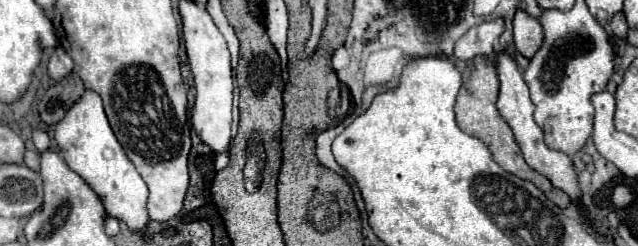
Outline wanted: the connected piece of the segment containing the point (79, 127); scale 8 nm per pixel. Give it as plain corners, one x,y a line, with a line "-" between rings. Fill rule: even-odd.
83,92
83,96
67,110
67,116
53,126
53,138
67,166
75,170
101,196
107,214
117,220
123,220
131,230
145,230
149,222
145,208
149,196
147,184
117,142
103,112
101,96
97,92

